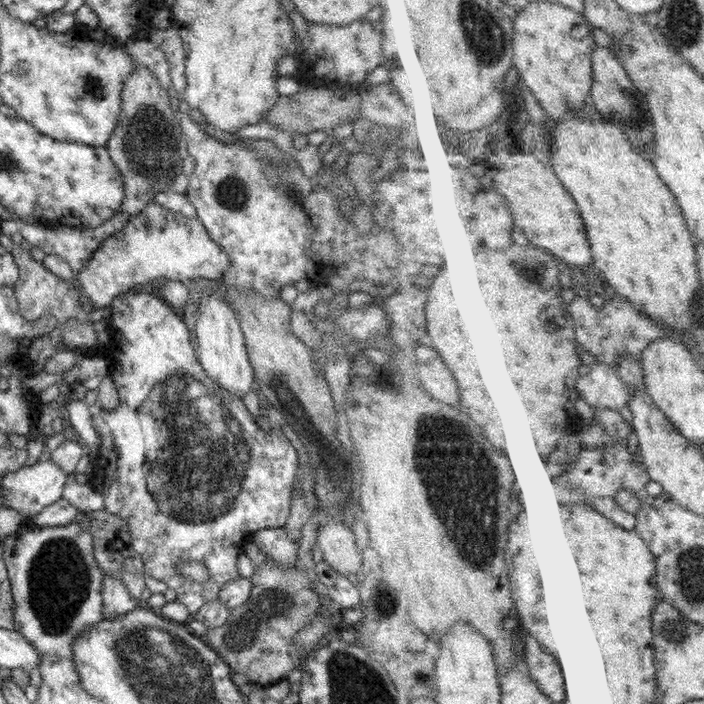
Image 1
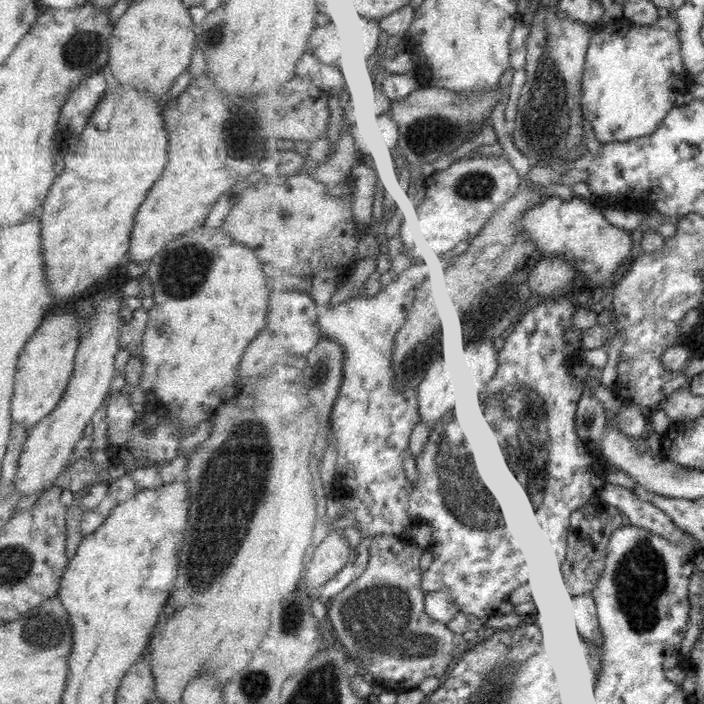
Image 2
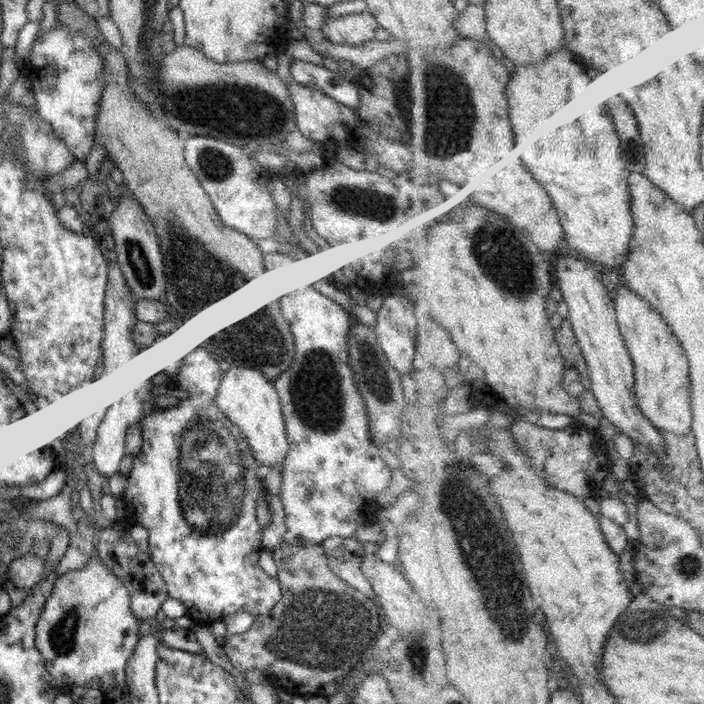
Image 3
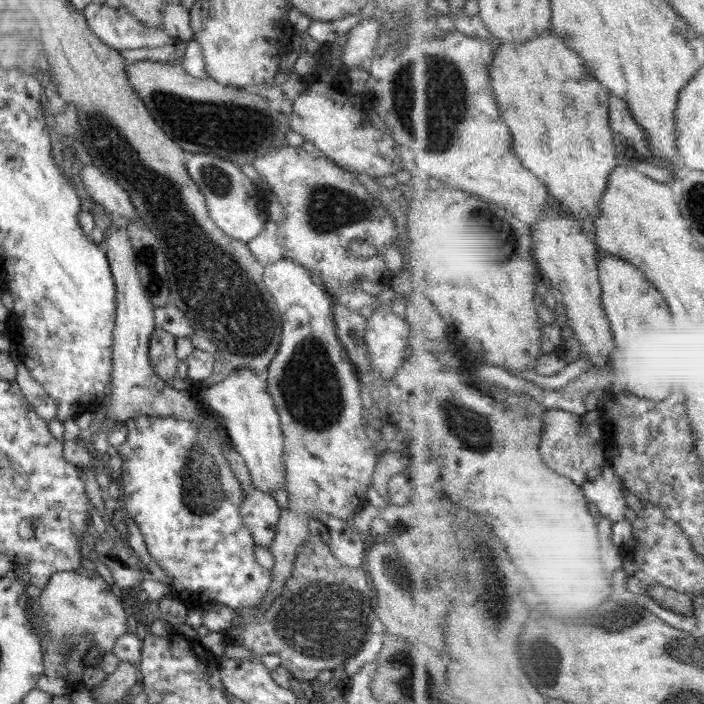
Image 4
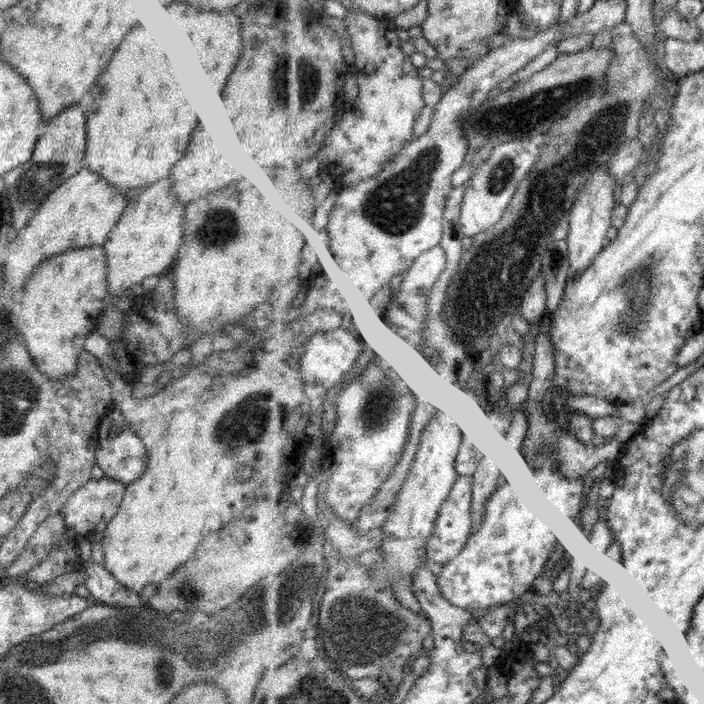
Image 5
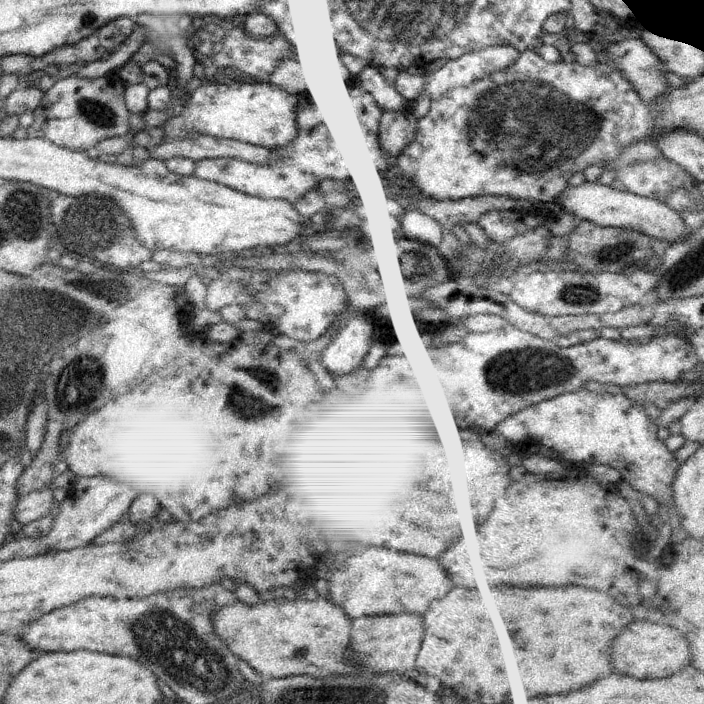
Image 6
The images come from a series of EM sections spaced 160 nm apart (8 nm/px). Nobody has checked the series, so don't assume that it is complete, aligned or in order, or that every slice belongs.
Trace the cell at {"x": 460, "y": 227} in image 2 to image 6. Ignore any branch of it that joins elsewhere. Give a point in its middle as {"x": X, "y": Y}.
{"x": 572, "y": 291}

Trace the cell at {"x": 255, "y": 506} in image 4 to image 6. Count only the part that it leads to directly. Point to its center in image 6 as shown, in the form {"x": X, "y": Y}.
{"x": 323, "y": 147}

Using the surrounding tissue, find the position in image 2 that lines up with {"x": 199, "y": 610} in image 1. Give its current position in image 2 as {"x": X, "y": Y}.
{"x": 472, "y": 613}

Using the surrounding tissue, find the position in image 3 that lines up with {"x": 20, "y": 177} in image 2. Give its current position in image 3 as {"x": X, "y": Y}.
{"x": 679, "y": 182}

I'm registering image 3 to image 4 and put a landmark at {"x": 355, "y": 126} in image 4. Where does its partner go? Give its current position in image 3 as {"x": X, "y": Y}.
{"x": 349, "y": 116}

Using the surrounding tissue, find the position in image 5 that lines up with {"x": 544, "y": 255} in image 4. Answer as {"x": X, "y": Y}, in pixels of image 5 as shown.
{"x": 151, "y": 261}

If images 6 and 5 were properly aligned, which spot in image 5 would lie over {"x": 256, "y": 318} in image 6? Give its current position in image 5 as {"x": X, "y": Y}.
{"x": 331, "y": 456}

